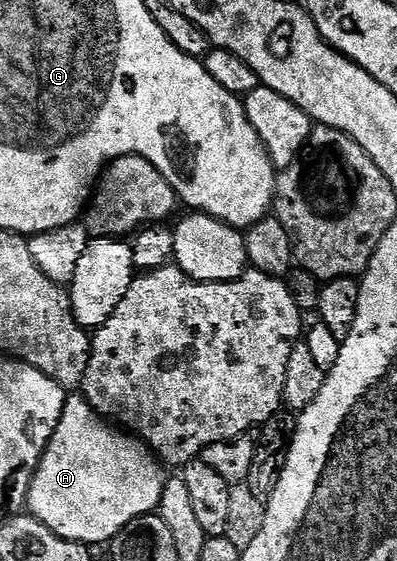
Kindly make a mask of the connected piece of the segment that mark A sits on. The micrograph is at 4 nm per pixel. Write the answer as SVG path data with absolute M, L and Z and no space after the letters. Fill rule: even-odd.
M72 392L64 399L58 428L54 428L54 436L50 436L44 455L40 457L40 466L28 489L26 506L31 517L66 540L81 544L108 544L118 532L122 532L122 528L126 528L126 524L130 524L130 520L159 511L166 481L163 469L165 467L139 438L123 429L113 428L96 413L83 393Z

